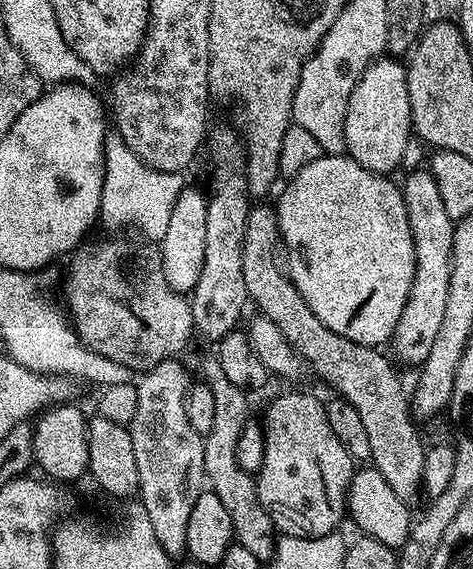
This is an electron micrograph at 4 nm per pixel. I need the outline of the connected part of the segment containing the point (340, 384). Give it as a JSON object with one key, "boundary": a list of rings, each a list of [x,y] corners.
{"boundary":[[[267,203],[252,204],[249,211],[249,219],[245,223],[245,247],[243,248],[243,258],[245,259],[245,287],[247,296],[252,306],[256,305],[258,312],[267,317],[273,323],[277,323],[281,335],[291,346],[300,358],[328,385],[331,389],[336,389],[338,396],[342,400],[348,401],[361,415],[361,423],[365,423],[365,432],[369,435],[369,447],[371,448],[371,461],[373,468],[381,471],[385,475],[385,483],[393,487],[402,501],[414,503],[418,499],[419,493],[424,492],[423,487],[423,468],[425,467],[425,444],[419,439],[419,433],[415,430],[416,422],[413,420],[413,414],[409,408],[409,393],[405,388],[403,390],[403,381],[399,378],[399,373],[394,369],[392,358],[386,352],[380,351],[374,345],[362,345],[353,343],[353,339],[345,339],[337,335],[337,331],[329,331],[313,311],[301,299],[295,284],[287,276],[284,266],[281,264],[281,238],[279,236],[279,224],[275,214],[275,205],[263,205]]]}

